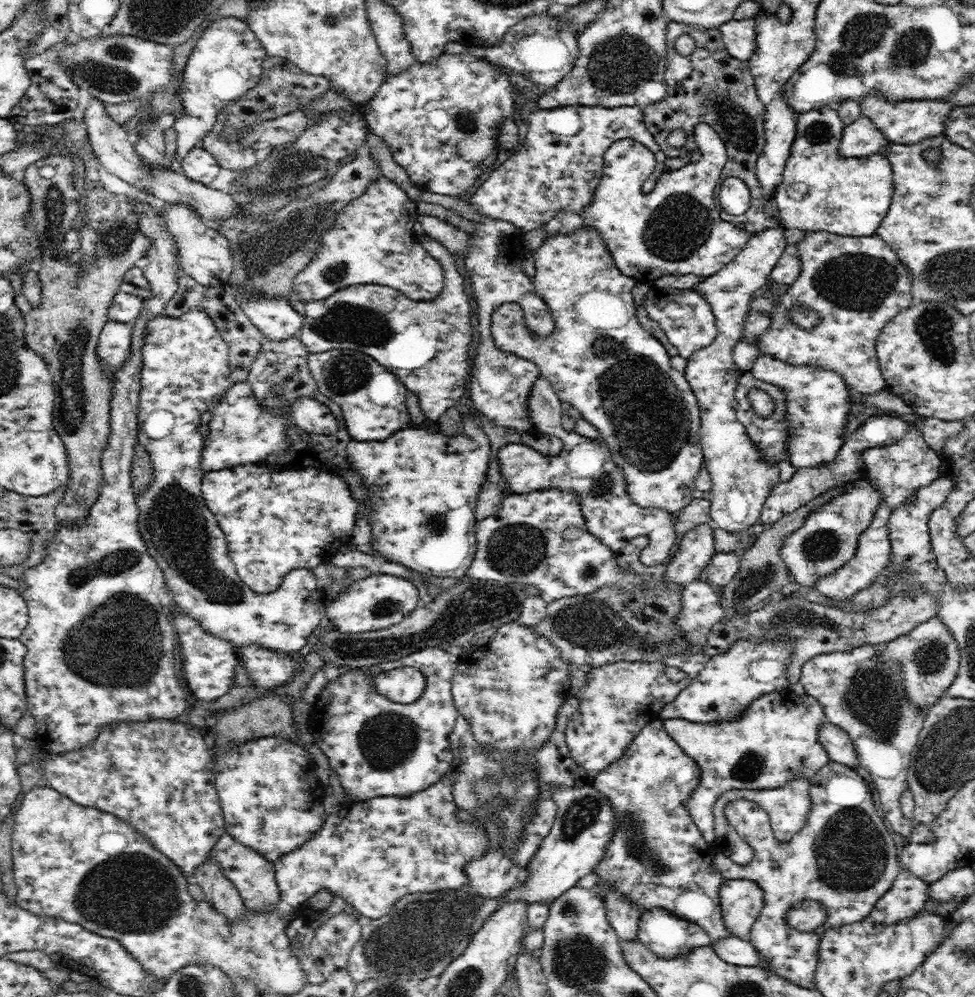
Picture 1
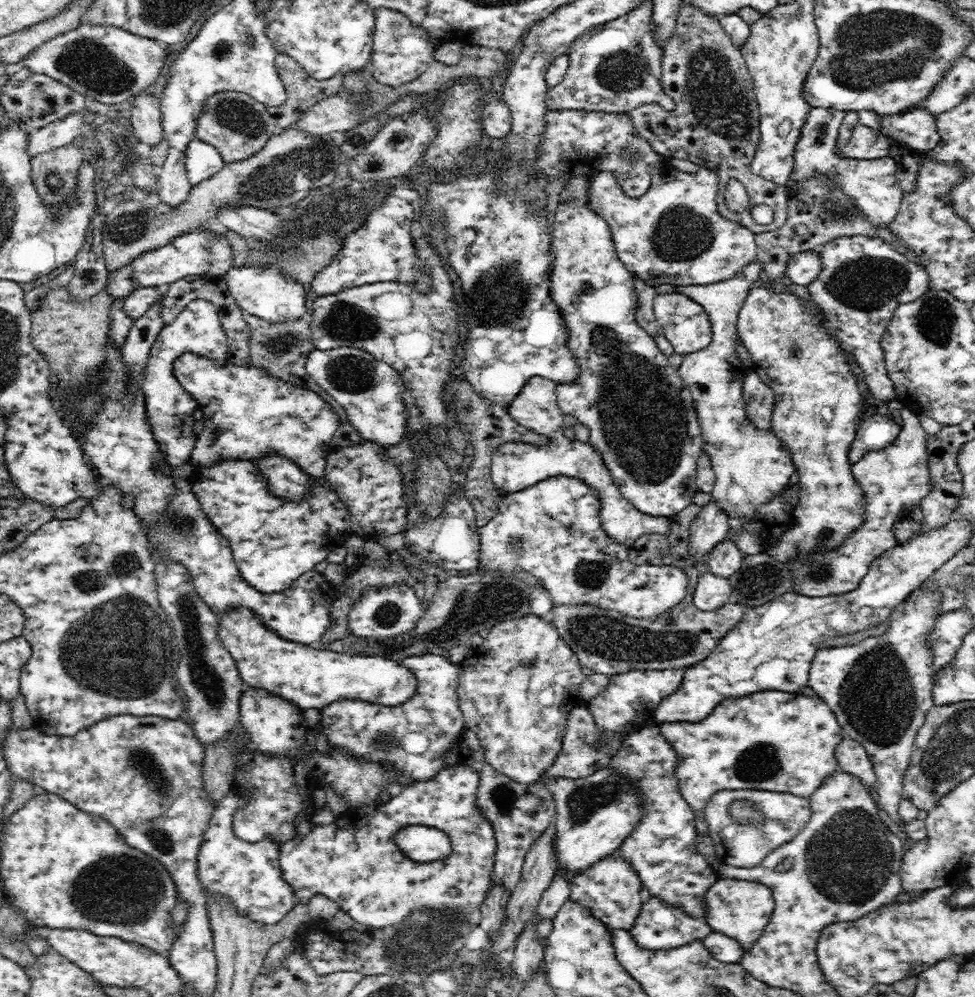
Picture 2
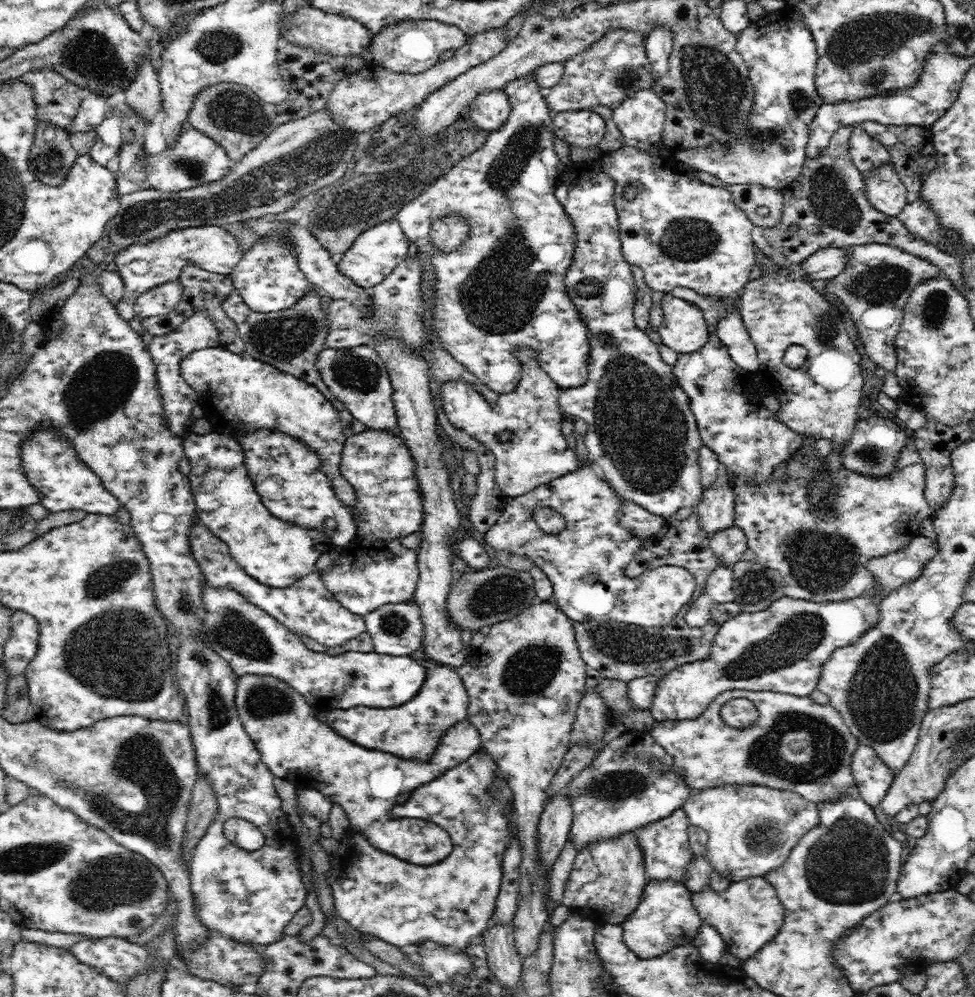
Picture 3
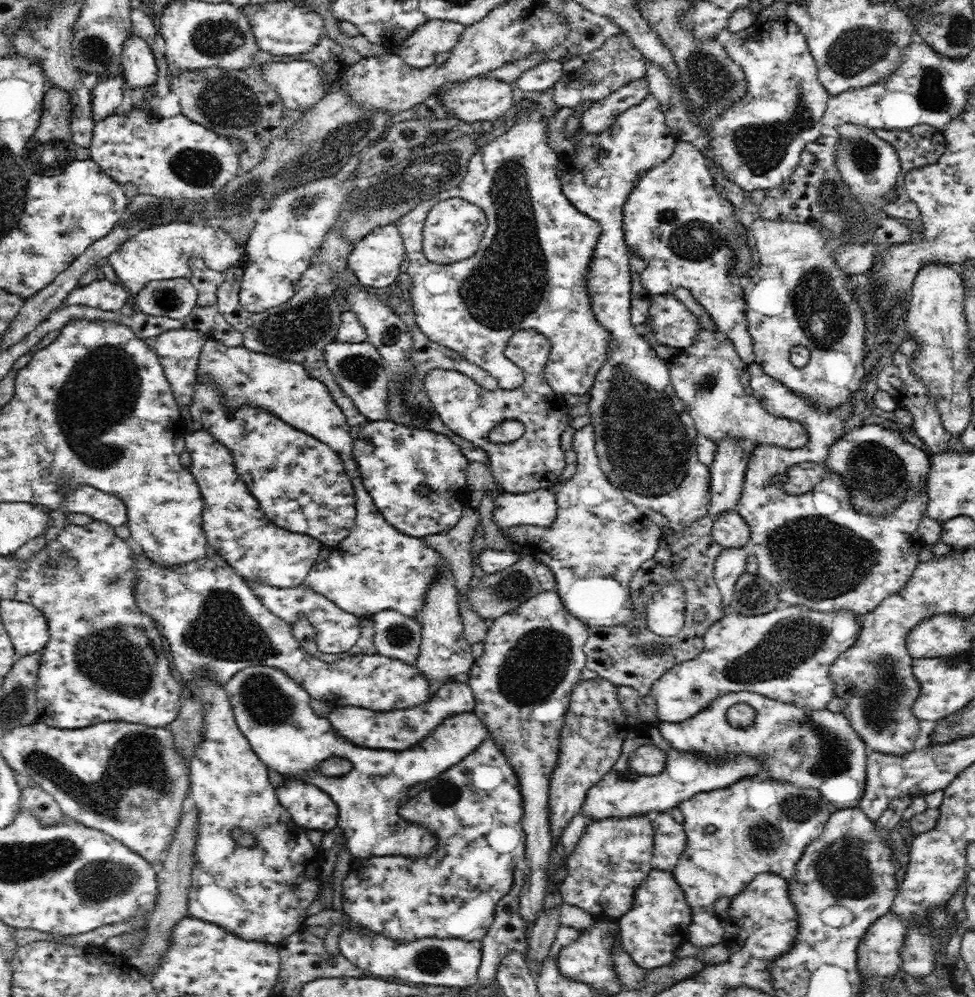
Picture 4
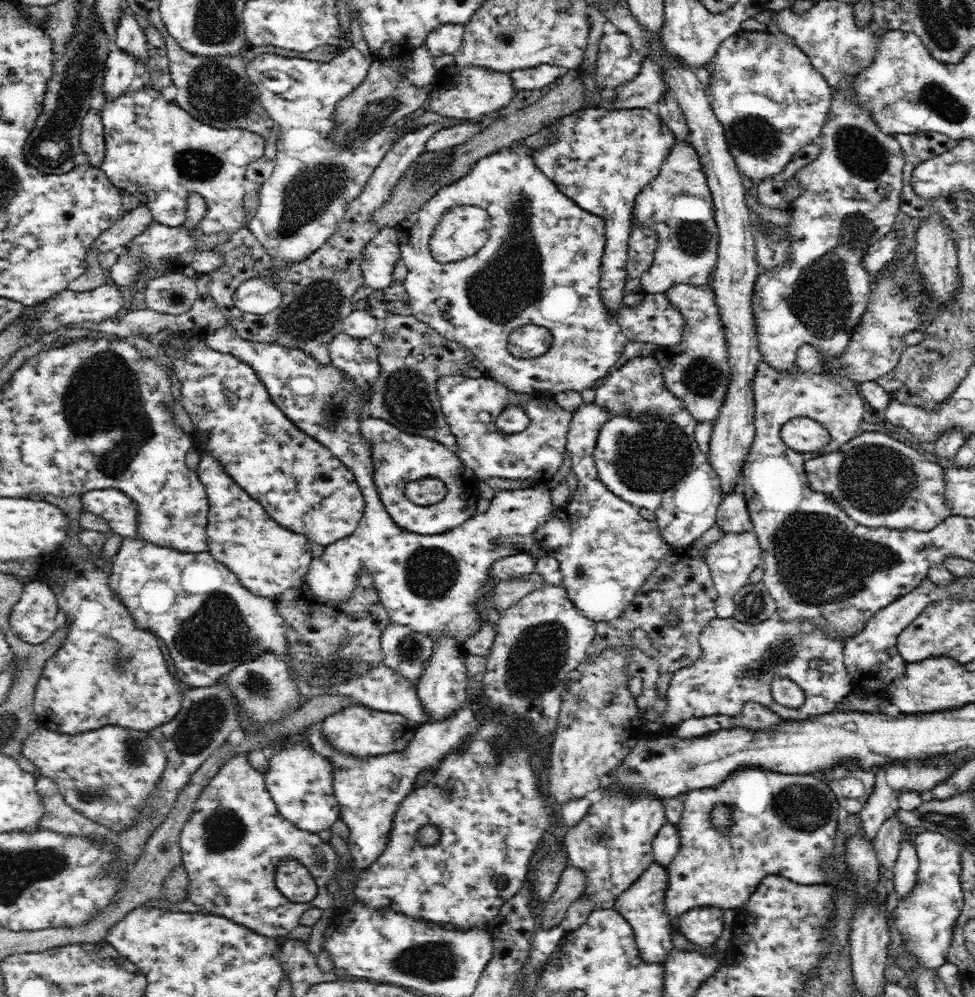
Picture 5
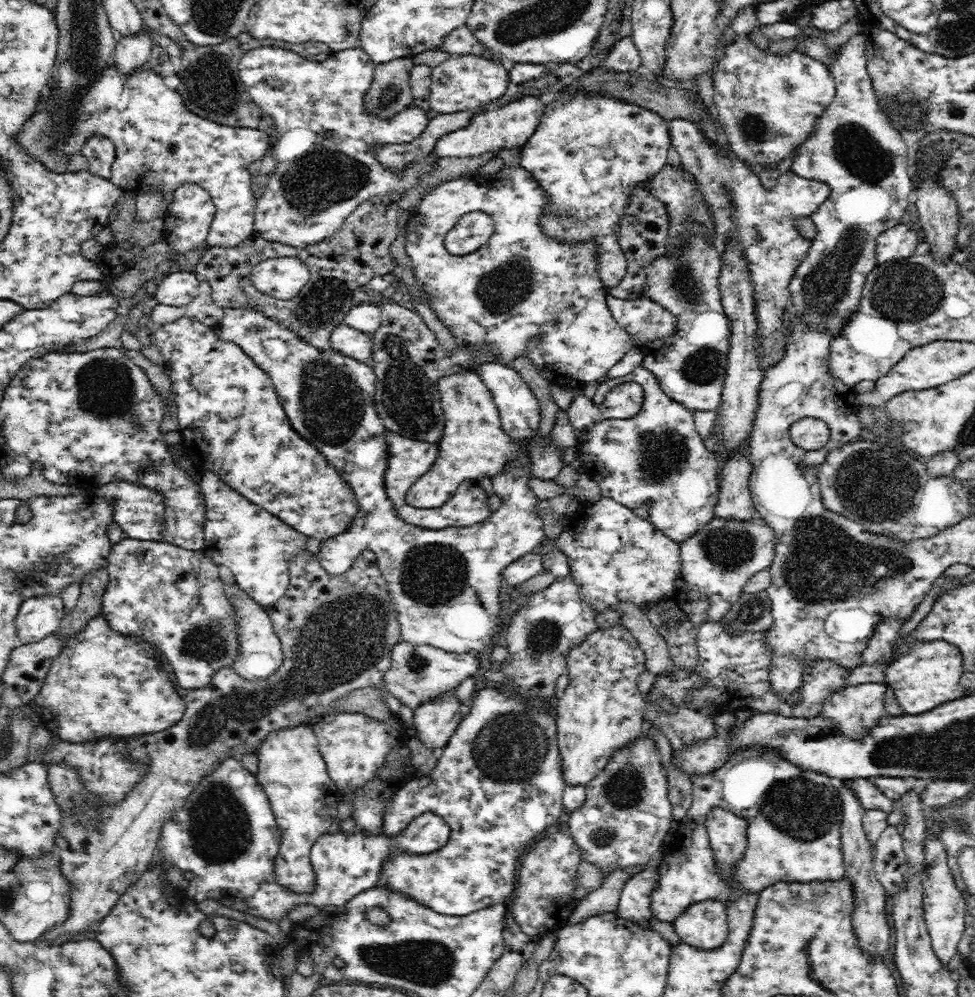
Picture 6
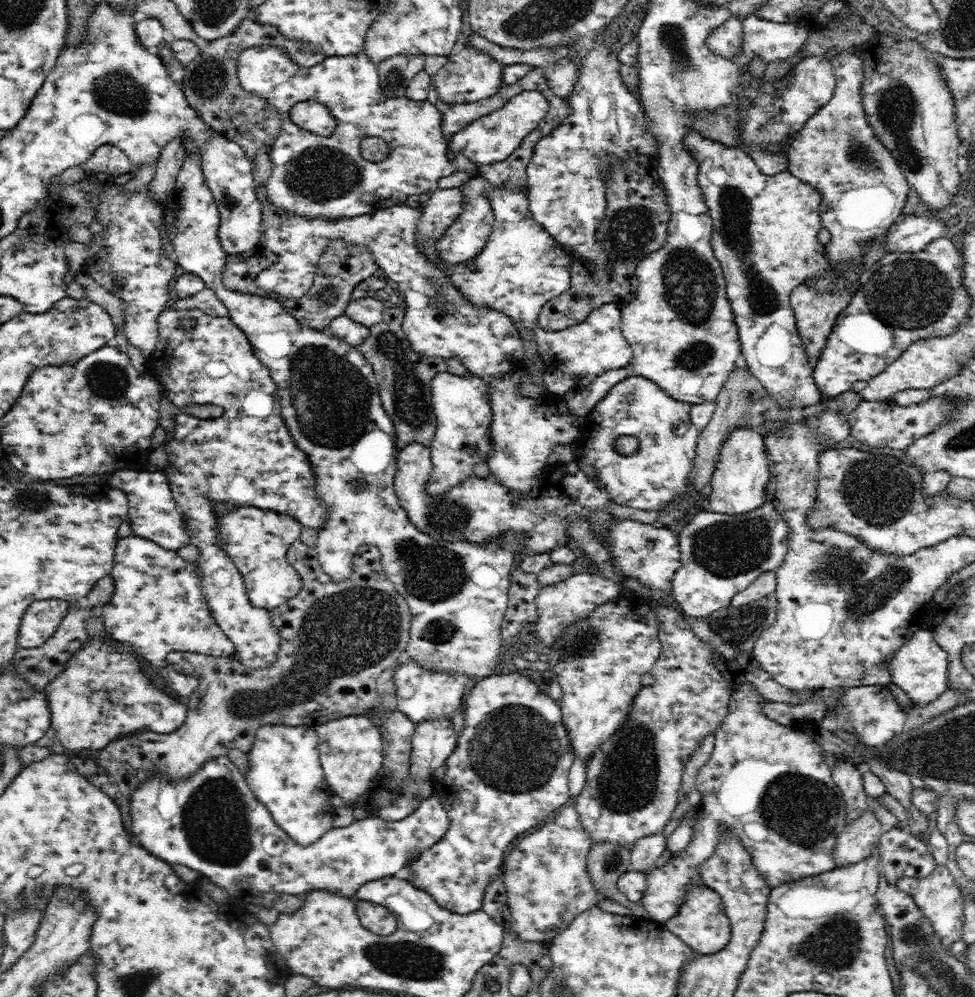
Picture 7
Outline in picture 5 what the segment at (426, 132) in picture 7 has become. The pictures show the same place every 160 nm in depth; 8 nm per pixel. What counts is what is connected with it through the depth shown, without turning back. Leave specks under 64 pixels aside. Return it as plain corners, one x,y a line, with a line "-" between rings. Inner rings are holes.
352,46
340,51
340,53
337,54
337,57
330,60
330,62
318,62
305,58
284,58
284,56
276,56
276,54
258,54
258,56
254,56
254,58
252,58
252,62
248,64
246,72
248,72
248,76
252,78
252,82
257,86
263,108
269,114
269,117
280,125
280,134
279,140
276,142
277,152
274,170
270,175
270,178
262,183
262,188
259,190
259,208
253,217
250,218
250,223
247,226
257,241
260,241
260,243
264,245
264,251
266,251
266,254
271,257
273,266
269,269
269,272
266,275
252,276
252,278
244,280
244,282
239,284
237,289
234,291
234,304
241,311
263,315
268,314
268,312
281,305
282,293
281,290
275,286
275,282
271,280
273,277
272,270
280,270
280,268
284,268
286,264
296,264
297,262
308,259
308,256
311,256
313,252
316,252
316,250
318,250
326,241
330,239
330,236
332,236
332,234
334,234
334,232
336,232
339,228
340,222
348,209
348,204
351,204
358,196
360,196
362,188
366,186
368,178
372,176
374,169
380,164
380,161
390,150
390,147
400,138
400,133
398,133
399,128
394,127
392,129
375,132
375,134
368,139
360,139
356,144
354,144
354,146
352,146
352,148
346,149
336,147
336,145
334,145
334,139
332,139
332,132
334,132
334,126
336,126
336,121
332,119
334,118
334,110
336,110
338,102
340,102
344,96
348,96
352,90
364,82
364,78
366,78
370,65
373,61
372,56
364,56
360,50

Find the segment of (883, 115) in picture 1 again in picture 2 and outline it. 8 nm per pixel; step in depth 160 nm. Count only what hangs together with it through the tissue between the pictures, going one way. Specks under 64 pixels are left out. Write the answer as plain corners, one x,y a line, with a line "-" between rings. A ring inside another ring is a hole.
909,107
897,114
880,116
880,132
889,137
894,137
898,141
902,141
904,145
919,151
927,152
932,150
940,142
940,135
937,130
936,117
923,108

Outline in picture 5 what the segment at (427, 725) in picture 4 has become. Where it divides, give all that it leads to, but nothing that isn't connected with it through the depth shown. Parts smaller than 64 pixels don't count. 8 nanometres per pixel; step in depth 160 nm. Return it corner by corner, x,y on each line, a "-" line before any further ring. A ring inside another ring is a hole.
358,704
326,716
320,725
332,749
344,755
357,756
357,758
404,751
414,739
419,726
420,723
407,720
400,714
376,711

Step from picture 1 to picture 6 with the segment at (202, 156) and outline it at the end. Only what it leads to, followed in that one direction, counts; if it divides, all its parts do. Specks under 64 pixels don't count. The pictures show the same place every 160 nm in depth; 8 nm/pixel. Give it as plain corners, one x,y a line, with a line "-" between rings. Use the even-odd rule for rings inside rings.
112,62
106,67
106,70
104,70
103,75
99,76
99,79
96,79
94,82
91,82
89,84
87,91
83,94
83,98
80,98
80,99
81,99
81,103
79,104
79,107
75,110
75,114
78,114
78,115
75,116
75,122
71,124
71,129
70,129
69,135
67,136
67,139
64,139
57,146
57,150
59,152
61,152
61,154
65,154
65,156
67,156
68,160
70,159
70,156
74,156
74,154
76,154
77,152
80,152
80,148
81,148
82,144
85,143
86,140
88,140
88,138
90,138
90,136
94,136
94,134
100,134
102,136
105,136
106,138
109,138
113,142
114,147
116,147
116,158
114,158
114,164
112,164
112,172
110,172
110,181
112,181
112,184
115,184
116,186
120,187
123,191
128,192
128,194
138,196
138,195
142,195
142,193
146,193
146,192
160,191
160,193
164,193
165,200
169,202
169,208
170,208
170,204
172,204
172,193
182,183
189,183
189,182
196,183
209,193
209,196
212,198
212,201
214,202
214,205
215,205
215,218
214,218
214,221
212,222
212,225
211,225
211,228
209,231
209,235
207,236
208,246
222,245
222,246
235,247
235,246
238,246
238,244
242,244
244,242
244,240
247,240
251,235
255,234
253,227
254,227
254,222
255,222
255,212
254,211
256,211
257,201
255,200
255,197
252,194
252,189
251,189
252,175
251,175
251,172
249,171
249,168
250,168
252,162
265,158
265,156
267,154
268,147
269,147
269,136
268,136
267,132
258,130
257,128
232,127
232,126
226,126
223,124
218,124
217,122
214,122
214,121
211,121
208,119
204,119
204,118
198,116
197,114
190,112
188,110
188,107
186,107
186,105
184,105
184,100
182,100
182,97
180,96
180,93
178,93
177,89
172,90
172,89
168,88
168,86
166,86
166,84
163,81
163,77
158,75
155,71
152,71
152,69
150,69
150,68
149,69
140,68
140,69
135,70
134,72
128,73
126,75
124,73
120,73
120,71
118,71
118,69
116,69
116,65
114,65
114,62

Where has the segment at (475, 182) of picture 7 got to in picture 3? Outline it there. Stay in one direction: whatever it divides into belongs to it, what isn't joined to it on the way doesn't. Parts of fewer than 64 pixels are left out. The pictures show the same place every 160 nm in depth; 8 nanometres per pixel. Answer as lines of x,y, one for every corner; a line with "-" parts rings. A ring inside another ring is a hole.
450,214
438,220
431,230
431,238
436,250
452,252
469,236
469,224
463,222
458,214

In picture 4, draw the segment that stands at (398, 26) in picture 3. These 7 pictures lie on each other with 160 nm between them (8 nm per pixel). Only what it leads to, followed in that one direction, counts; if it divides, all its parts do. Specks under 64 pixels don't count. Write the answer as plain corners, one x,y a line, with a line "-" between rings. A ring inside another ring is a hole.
428,20
416,28
402,44
391,52
400,56
404,64
423,69
433,67
440,52
451,51
458,42
465,26
448,20

